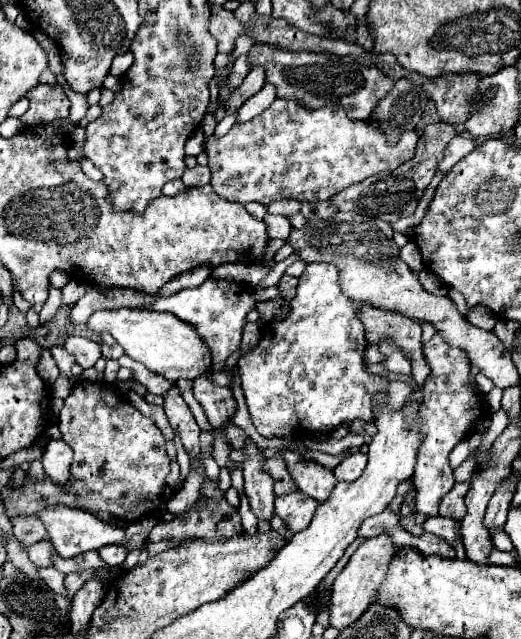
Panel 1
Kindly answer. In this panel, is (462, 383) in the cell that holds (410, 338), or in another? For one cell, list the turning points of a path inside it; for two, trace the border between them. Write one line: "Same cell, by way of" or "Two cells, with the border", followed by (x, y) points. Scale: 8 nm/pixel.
Two cells, with the border (423, 344), (424, 355), (426, 356), (427, 362), (430, 364), (431, 367), (430, 376), (428, 377), (427, 382), (425, 382), (423, 388)

